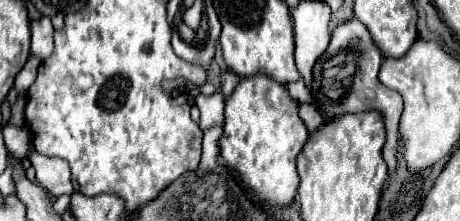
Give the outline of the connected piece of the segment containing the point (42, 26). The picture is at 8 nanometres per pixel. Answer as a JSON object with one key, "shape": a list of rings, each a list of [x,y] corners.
{"shape":[[[42,18],[38,22],[32,22],[32,54],[38,54],[40,58],[46,58],[54,50],[54,26],[50,18]]]}

